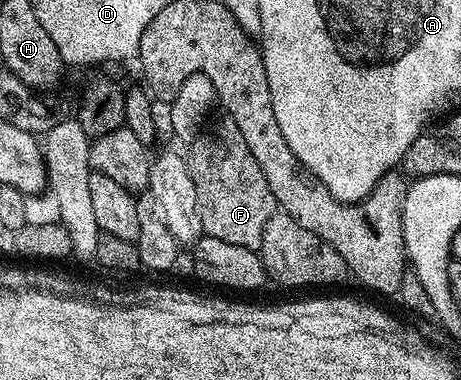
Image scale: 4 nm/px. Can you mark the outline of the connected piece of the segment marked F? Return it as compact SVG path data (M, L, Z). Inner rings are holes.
M224 117L215 127L204 129L190 143L189 165L191 179L197 188L197 208L203 225L203 234L208 238L225 240L225 244L237 244L241 248L258 251L265 224L277 212L277 203L261 172L261 164L253 160L241 128L232 118Z

